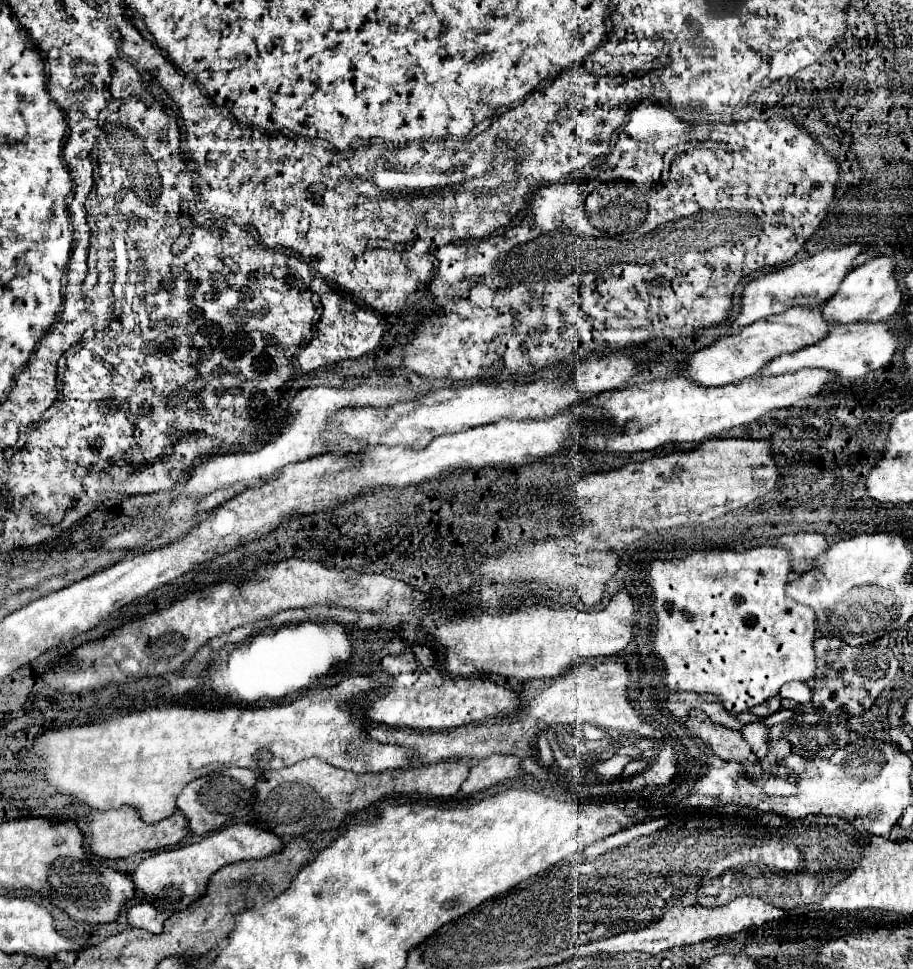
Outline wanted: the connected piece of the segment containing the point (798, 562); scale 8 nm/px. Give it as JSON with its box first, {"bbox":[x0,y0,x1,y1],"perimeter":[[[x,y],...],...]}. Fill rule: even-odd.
{"bbox":[776,532,828,574],"perimeter":[[[810,532],[778,536],[776,544],[790,550],[792,568],[798,574],[808,568],[808,564],[814,560],[814,556],[820,556],[822,552],[828,550],[828,542],[820,534],[810,534]]]}

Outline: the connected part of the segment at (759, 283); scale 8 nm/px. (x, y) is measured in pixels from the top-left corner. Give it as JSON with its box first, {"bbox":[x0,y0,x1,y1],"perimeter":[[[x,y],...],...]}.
{"bbox":[726,244,860,334],"perimeter":[[[856,244],[844,246],[840,250],[822,250],[808,260],[794,262],[786,268],[776,268],[764,276],[754,278],[752,282],[746,284],[742,298],[740,298],[740,312],[736,314],[734,320],[730,320],[730,328],[726,334],[734,334],[736,330],[750,326],[766,316],[782,314],[782,312],[786,312],[786,308],[820,306],[824,300],[828,300],[838,290],[838,284],[852,270],[854,258],[858,254],[860,254],[860,246],[856,246]]]}

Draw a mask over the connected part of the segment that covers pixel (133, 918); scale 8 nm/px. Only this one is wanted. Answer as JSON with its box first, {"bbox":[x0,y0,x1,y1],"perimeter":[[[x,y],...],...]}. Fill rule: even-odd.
{"bbox":[128,902,168,932],"perimeter":[[[142,902],[128,908],[128,924],[132,928],[142,928],[148,932],[162,932],[162,924],[168,918],[166,912],[158,912],[152,904]]]}

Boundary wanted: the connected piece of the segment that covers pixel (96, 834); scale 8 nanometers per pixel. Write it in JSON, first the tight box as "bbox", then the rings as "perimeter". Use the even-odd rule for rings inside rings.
{"bbox":[88,806,188,858],"perimeter":[[[130,806],[118,810],[106,810],[106,812],[94,810],[88,814],[88,820],[90,820],[90,852],[100,858],[126,858],[136,852],[172,846],[178,844],[188,832],[186,818],[180,810],[176,810],[172,816],[168,816],[158,824],[142,824],[140,814]]]}

